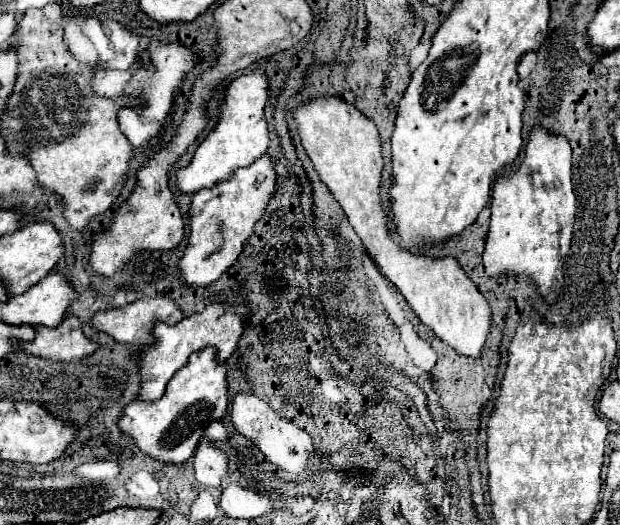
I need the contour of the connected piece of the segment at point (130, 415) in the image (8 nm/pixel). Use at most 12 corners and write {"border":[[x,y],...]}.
{"border":[[206,346],[162,398],[118,426],[162,462],[188,460],[226,416],[226,364]]}

